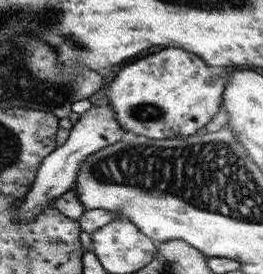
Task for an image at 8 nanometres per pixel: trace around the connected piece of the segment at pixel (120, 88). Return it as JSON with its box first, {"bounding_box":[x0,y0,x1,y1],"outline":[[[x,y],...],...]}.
{"bounding_box":[106,48,225,140],"outline":[[[166,48],[154,56],[128,64],[118,72],[106,91],[108,104],[124,130],[158,140],[196,134],[220,112],[222,92],[225,92],[224,82],[212,76],[202,58],[180,48]]]}

